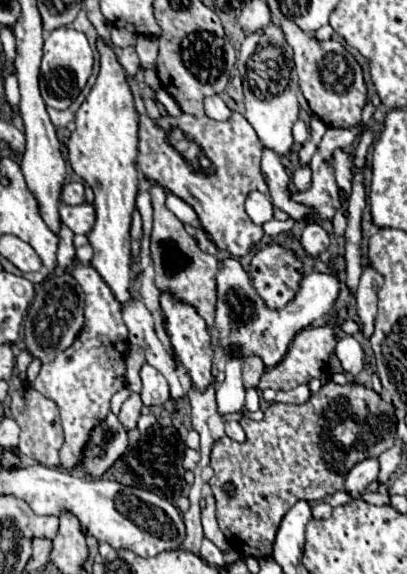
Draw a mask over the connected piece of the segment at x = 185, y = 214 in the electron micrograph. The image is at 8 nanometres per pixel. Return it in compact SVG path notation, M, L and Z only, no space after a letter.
M165 189L165 205L175 213L175 217L179 221L183 221L183 223L187 223L187 225L191 225L195 229L203 229L203 225L201 225L197 213L193 211L193 207L189 203L185 203L181 197L169 193L167 189Z

